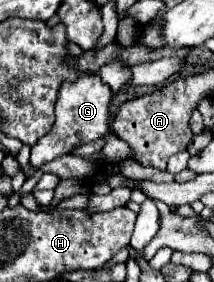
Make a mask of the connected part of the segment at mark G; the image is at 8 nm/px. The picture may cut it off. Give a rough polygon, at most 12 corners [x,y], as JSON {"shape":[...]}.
{"shape":[[100,76],[64,84],[56,122],[30,166],[110,132],[112,92]]}

